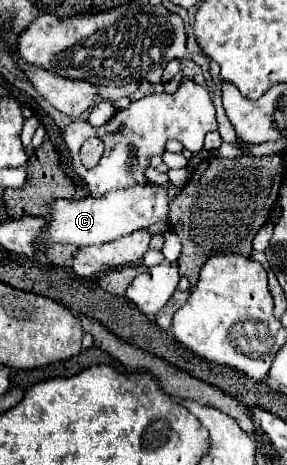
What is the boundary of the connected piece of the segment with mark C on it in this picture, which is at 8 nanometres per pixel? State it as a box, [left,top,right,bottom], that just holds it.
[42,184,168,246]

